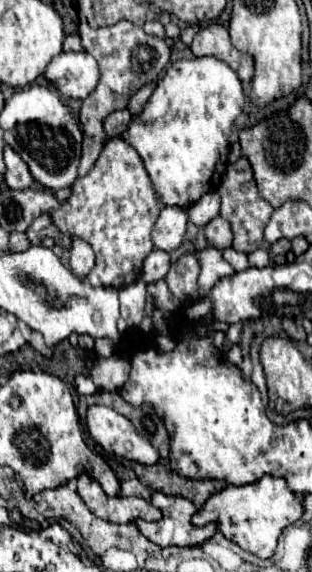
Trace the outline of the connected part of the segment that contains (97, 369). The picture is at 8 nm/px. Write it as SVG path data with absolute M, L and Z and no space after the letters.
M119 355L99 359L91 371L91 377L101 391L119 391L129 379L129 361Z

